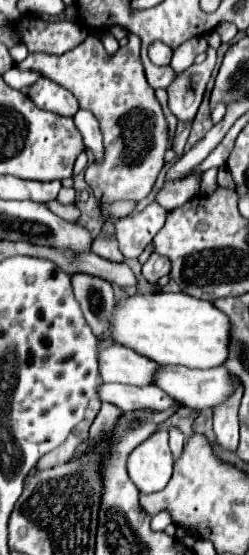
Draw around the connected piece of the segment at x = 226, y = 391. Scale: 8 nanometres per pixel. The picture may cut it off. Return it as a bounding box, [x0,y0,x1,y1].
[152,366,232,408]

